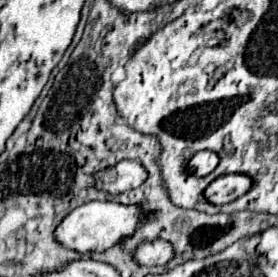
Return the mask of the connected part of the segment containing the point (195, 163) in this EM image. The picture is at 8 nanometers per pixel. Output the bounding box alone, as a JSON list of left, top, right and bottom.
[188,151,220,177]

